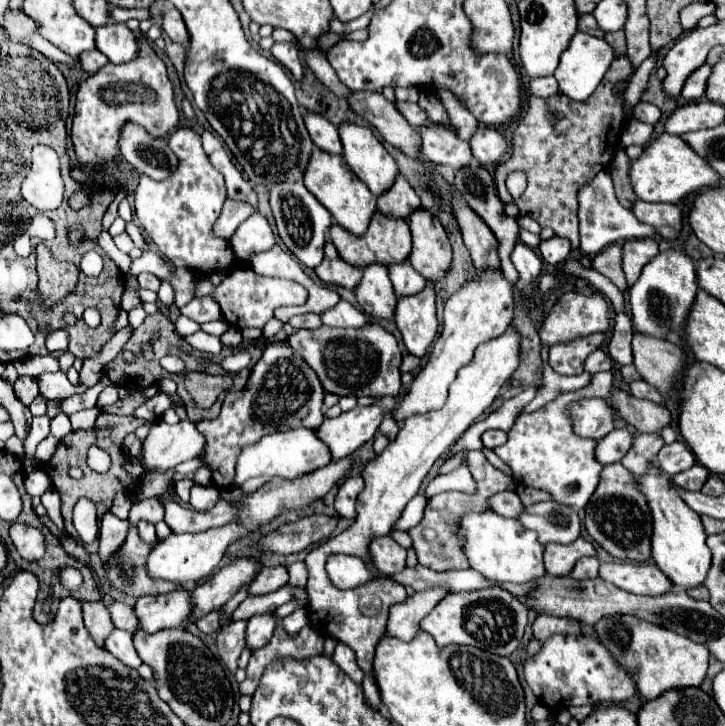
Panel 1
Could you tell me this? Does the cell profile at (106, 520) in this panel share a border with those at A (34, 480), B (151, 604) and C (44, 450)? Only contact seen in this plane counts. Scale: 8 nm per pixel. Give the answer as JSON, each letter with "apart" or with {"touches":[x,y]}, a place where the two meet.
{"A":"apart","B":"apart","C":"apart"}

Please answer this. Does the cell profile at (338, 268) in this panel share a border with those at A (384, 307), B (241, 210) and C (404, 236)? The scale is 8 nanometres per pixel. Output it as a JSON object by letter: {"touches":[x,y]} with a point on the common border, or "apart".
{"A":{"touches":[360,280]},"B":"apart","C":{"touches":[341,257]}}

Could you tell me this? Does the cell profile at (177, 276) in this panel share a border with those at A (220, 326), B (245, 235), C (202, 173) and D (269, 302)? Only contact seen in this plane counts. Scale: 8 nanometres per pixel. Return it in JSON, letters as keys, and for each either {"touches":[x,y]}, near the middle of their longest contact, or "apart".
{"A":"apart","B":"apart","C":{"touches":[185,268]},"D":{"touches":[193,285]}}

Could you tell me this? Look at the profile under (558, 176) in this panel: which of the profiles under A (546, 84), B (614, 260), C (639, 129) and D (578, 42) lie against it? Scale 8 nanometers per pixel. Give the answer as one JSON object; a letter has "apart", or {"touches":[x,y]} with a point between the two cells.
{"A":{"touches":[542,97]},"B":"apart","C":{"touches":[621,132]},"D":{"touches":[593,91]}}

